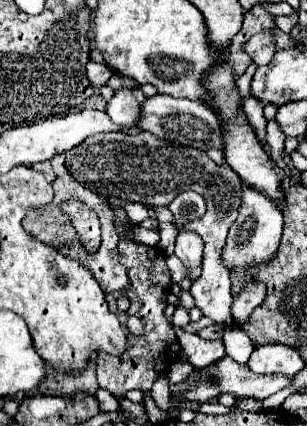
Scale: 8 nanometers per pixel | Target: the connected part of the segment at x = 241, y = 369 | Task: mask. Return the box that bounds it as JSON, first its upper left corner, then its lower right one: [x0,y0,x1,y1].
[203,355,291,399]

